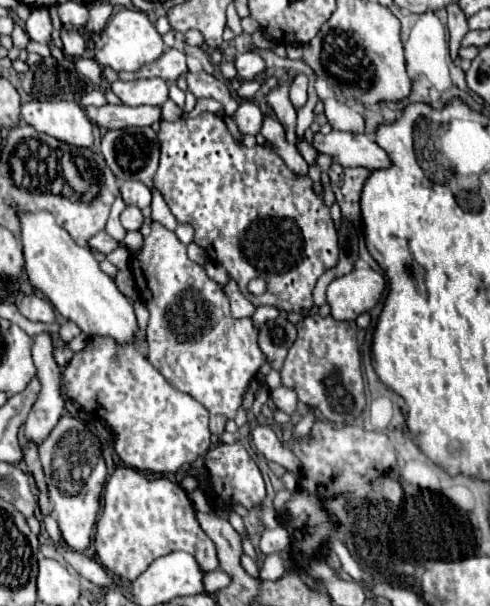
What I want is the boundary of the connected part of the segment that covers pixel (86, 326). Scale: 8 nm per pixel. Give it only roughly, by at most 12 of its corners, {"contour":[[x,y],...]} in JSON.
{"contour":[[50,212],[22,214],[30,282],[88,336],[138,344],[132,302]]}

